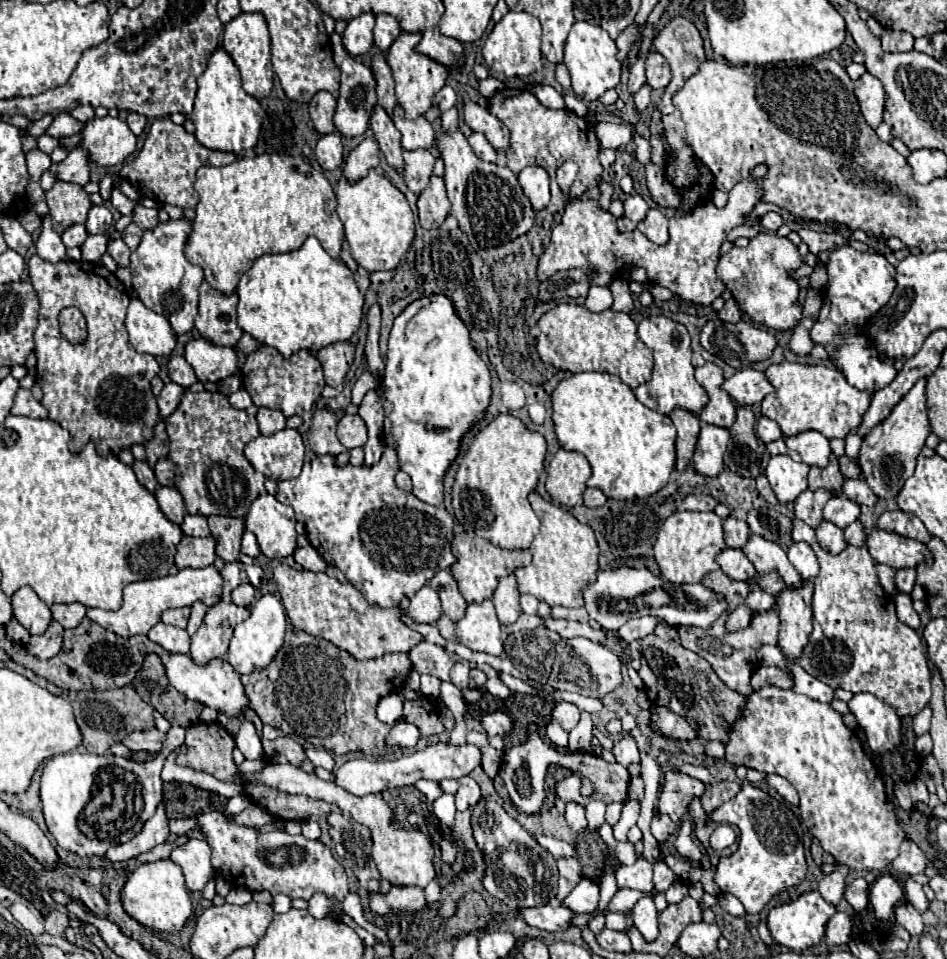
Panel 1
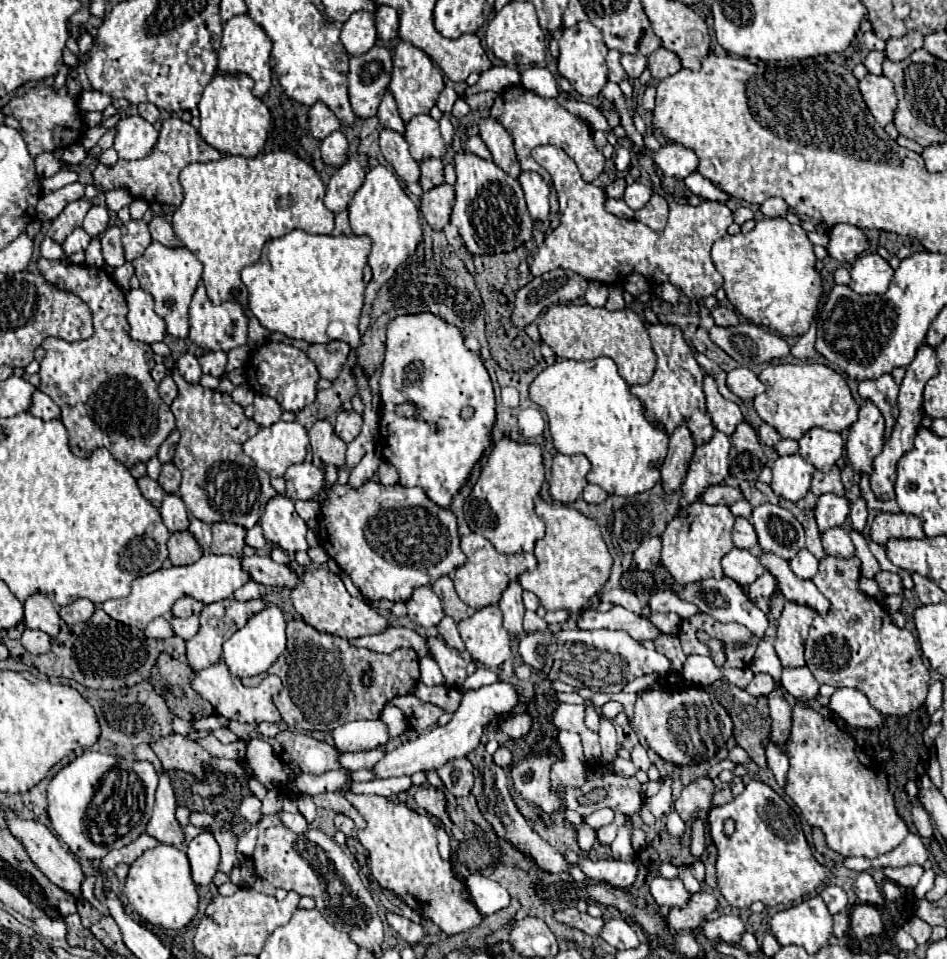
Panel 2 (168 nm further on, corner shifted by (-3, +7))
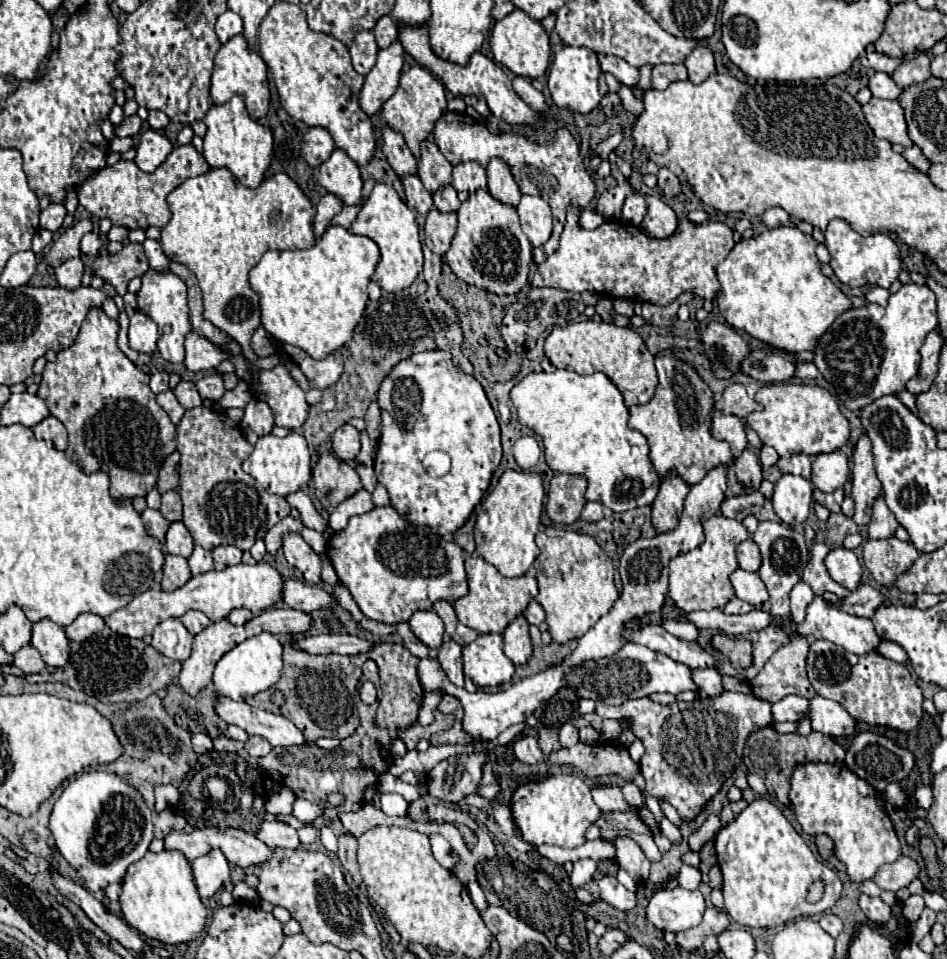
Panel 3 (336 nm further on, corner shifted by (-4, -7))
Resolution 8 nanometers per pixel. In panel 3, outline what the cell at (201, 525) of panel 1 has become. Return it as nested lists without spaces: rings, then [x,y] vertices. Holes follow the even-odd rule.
[[[194,546],[194,552],[192,556],[188,558],[188,564],[190,564],[190,570],[192,574],[202,574],[202,572],[208,572],[214,568],[214,562],[212,562],[212,552],[210,550],[204,550],[202,546]]]

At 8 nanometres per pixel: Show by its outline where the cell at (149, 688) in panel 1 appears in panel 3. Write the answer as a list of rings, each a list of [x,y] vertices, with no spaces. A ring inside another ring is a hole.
[[[170,684],[166,688],[166,696],[162,698],[162,706],[168,714],[172,712],[178,726],[188,728],[190,732],[202,732],[204,722],[206,732],[216,738],[228,724],[212,710],[214,698],[216,692],[212,688],[204,688],[196,696],[188,696],[180,684]]]

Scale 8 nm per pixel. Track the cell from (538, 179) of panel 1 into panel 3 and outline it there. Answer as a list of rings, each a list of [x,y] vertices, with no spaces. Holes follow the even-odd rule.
[[[524,194],[516,210],[520,216],[522,230],[528,236],[530,244],[532,246],[546,244],[546,240],[552,234],[552,214],[550,214],[548,202],[540,196]]]

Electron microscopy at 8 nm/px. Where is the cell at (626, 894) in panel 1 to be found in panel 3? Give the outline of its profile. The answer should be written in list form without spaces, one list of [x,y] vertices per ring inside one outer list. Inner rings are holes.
[[[678,886],[674,890],[658,890],[648,902],[646,918],[658,930],[680,932],[700,924],[704,910],[704,898],[698,890]]]

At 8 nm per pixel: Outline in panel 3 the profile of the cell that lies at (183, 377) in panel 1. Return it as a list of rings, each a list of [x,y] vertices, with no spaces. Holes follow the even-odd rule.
[[[182,380],[176,388],[174,388],[174,394],[178,398],[178,402],[184,406],[184,408],[194,408],[194,406],[200,406],[202,404],[202,398],[196,390],[196,384],[190,382],[190,380]]]

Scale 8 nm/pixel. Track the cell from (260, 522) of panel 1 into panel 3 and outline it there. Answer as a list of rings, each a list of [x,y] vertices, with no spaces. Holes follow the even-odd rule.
[[[286,532],[282,536],[282,552],[292,568],[302,570],[304,580],[310,584],[320,584],[320,556],[304,542],[298,532]]]

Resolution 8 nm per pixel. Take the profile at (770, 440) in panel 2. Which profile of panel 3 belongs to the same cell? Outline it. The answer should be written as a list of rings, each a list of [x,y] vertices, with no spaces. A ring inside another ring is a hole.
[[[762,446],[762,450],[760,450],[760,462],[764,466],[774,466],[776,460],[778,460],[778,452],[772,446]]]

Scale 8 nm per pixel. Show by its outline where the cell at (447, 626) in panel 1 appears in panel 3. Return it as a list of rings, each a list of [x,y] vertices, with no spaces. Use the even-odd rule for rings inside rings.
[[[444,638],[442,646],[436,652],[436,658],[440,662],[440,666],[444,668],[446,676],[450,678],[452,684],[456,686],[464,686],[464,674],[462,674],[462,646],[452,642],[452,638]]]

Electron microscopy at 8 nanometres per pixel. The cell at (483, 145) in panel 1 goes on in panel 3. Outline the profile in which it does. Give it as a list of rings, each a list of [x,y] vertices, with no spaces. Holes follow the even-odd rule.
[[[460,162],[452,168],[452,186],[460,192],[472,192],[486,186],[486,170],[478,162]]]

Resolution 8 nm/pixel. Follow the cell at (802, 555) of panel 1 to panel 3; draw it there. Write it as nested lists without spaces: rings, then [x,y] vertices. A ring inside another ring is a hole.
[[[800,578],[798,584],[796,584],[796,586],[792,588],[792,592],[790,592],[790,612],[792,612],[794,624],[802,622],[804,610],[806,610],[806,606],[812,602],[812,598],[814,598],[814,592],[812,592],[810,584]]]

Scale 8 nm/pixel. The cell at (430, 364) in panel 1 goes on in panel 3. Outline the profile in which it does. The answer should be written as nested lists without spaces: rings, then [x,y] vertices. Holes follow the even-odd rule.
[[[426,350],[400,360],[390,370],[380,384],[378,404],[382,410],[382,436],[378,440],[374,470],[378,482],[388,488],[390,504],[414,524],[430,526],[440,536],[454,534],[484,496],[486,488],[490,486],[492,472],[502,460],[498,420],[482,384],[474,376],[462,372],[462,368],[454,364],[450,352]],[[432,450],[442,450],[452,458],[450,472],[436,480],[430,478],[422,468],[422,458]]]

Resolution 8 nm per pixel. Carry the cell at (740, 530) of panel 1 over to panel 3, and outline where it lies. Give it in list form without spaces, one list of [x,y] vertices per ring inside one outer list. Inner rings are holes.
[[[752,538],[744,540],[736,548],[736,556],[738,556],[738,564],[740,564],[742,570],[756,572],[760,568],[760,550],[758,550],[758,546],[756,546],[756,542]]]

